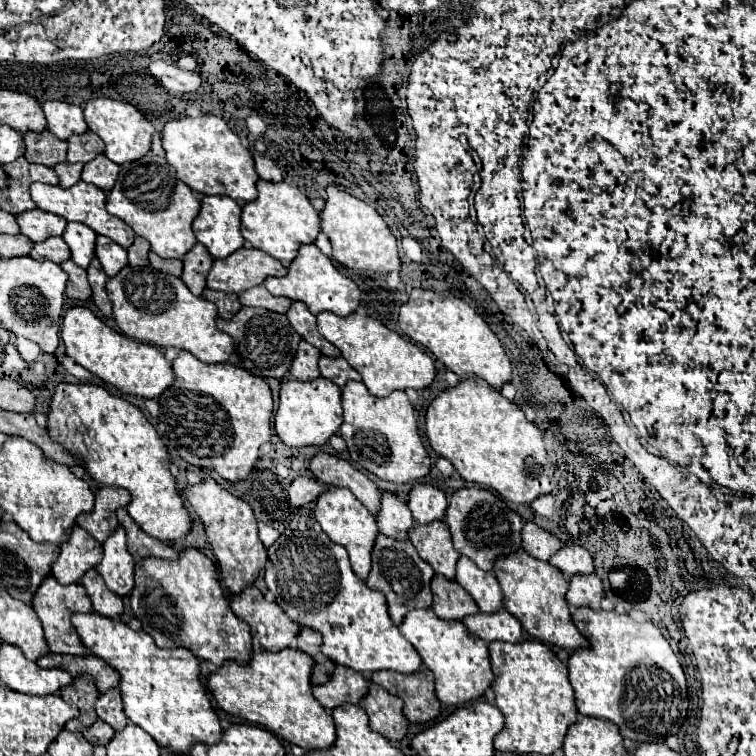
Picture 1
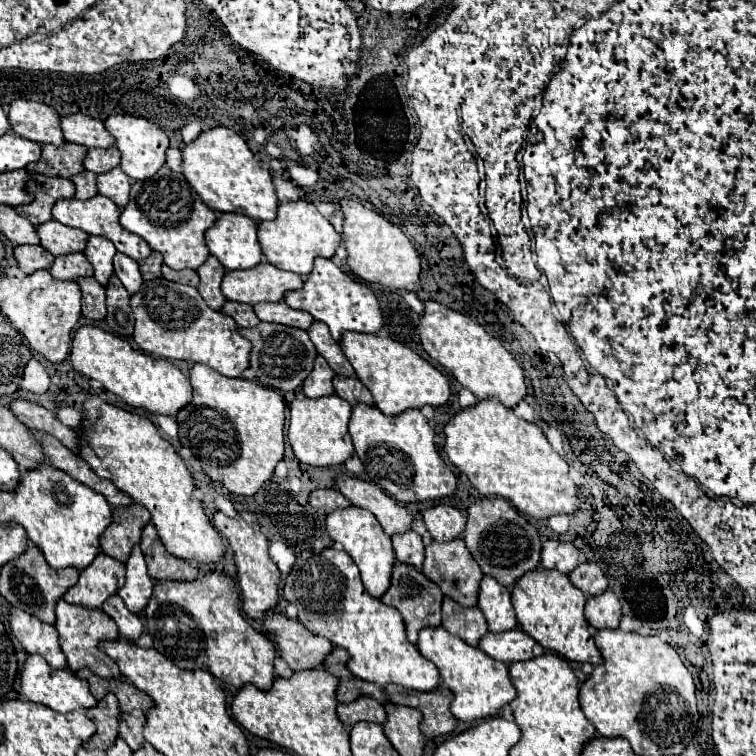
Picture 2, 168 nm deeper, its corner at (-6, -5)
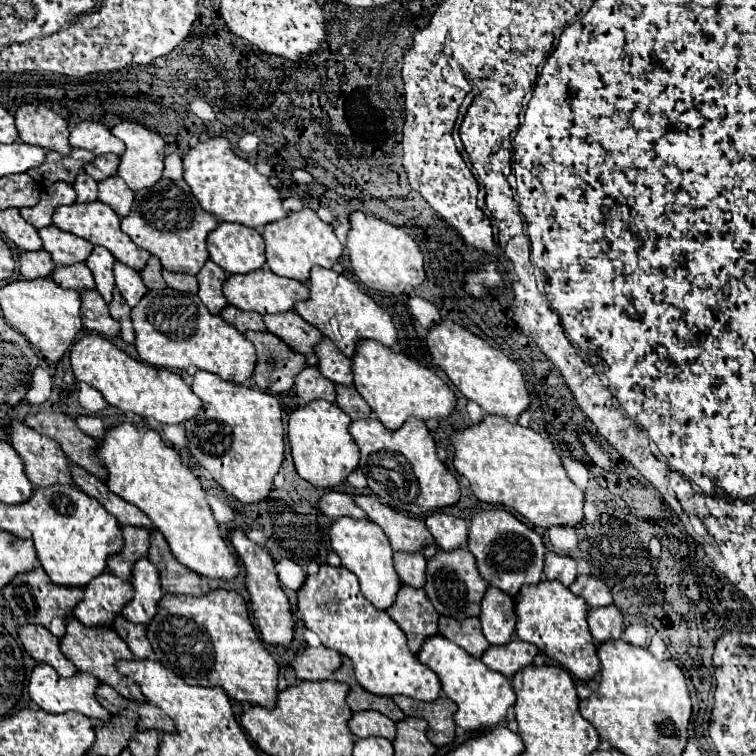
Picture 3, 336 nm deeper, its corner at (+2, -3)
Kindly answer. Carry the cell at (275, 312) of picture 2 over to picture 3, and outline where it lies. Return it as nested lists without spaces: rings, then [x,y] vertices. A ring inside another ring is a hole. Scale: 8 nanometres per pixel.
[[[296,311],[276,313],[272,317],[264,317],[264,323],[270,333],[280,337],[292,351],[306,357],[308,365],[318,365],[318,357],[314,347],[322,341],[322,333],[308,325]]]

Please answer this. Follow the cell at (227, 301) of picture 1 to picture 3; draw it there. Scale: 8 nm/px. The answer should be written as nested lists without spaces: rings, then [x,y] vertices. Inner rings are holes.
[[[228,305],[220,313],[220,317],[224,321],[228,321],[230,325],[234,325],[240,333],[246,333],[246,331],[266,331],[266,325],[264,325],[260,313],[248,313],[248,311],[240,311],[240,309]]]

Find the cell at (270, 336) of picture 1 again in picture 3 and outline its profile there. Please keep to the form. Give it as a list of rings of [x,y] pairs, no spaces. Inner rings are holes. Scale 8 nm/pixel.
[[[246,333],[246,337],[254,343],[258,363],[254,371],[254,383],[272,395],[286,393],[294,385],[294,377],[306,367],[306,357],[288,349],[284,341],[280,341],[272,333]]]

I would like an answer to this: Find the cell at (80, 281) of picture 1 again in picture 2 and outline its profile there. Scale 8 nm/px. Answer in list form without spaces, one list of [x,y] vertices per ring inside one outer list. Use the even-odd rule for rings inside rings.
[[[94,277],[78,279],[78,285],[82,289],[82,315],[88,319],[104,319],[106,315],[106,291],[100,283],[96,283]]]

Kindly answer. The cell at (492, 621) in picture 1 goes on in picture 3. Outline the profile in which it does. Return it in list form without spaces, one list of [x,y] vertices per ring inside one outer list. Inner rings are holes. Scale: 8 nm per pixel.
[[[512,639],[508,645],[504,647],[490,647],[484,655],[482,655],[482,663],[486,667],[490,667],[492,671],[502,673],[504,677],[512,679],[518,671],[522,671],[524,667],[534,663],[534,657],[538,655],[536,645],[530,645],[526,641],[520,639]]]

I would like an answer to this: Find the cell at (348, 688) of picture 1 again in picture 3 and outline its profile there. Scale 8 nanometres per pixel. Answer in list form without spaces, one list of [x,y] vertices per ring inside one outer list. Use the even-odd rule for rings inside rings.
[[[360,711],[354,713],[350,719],[350,731],[364,739],[364,737],[384,737],[388,741],[394,741],[396,737],[396,723],[382,713],[376,711]]]

